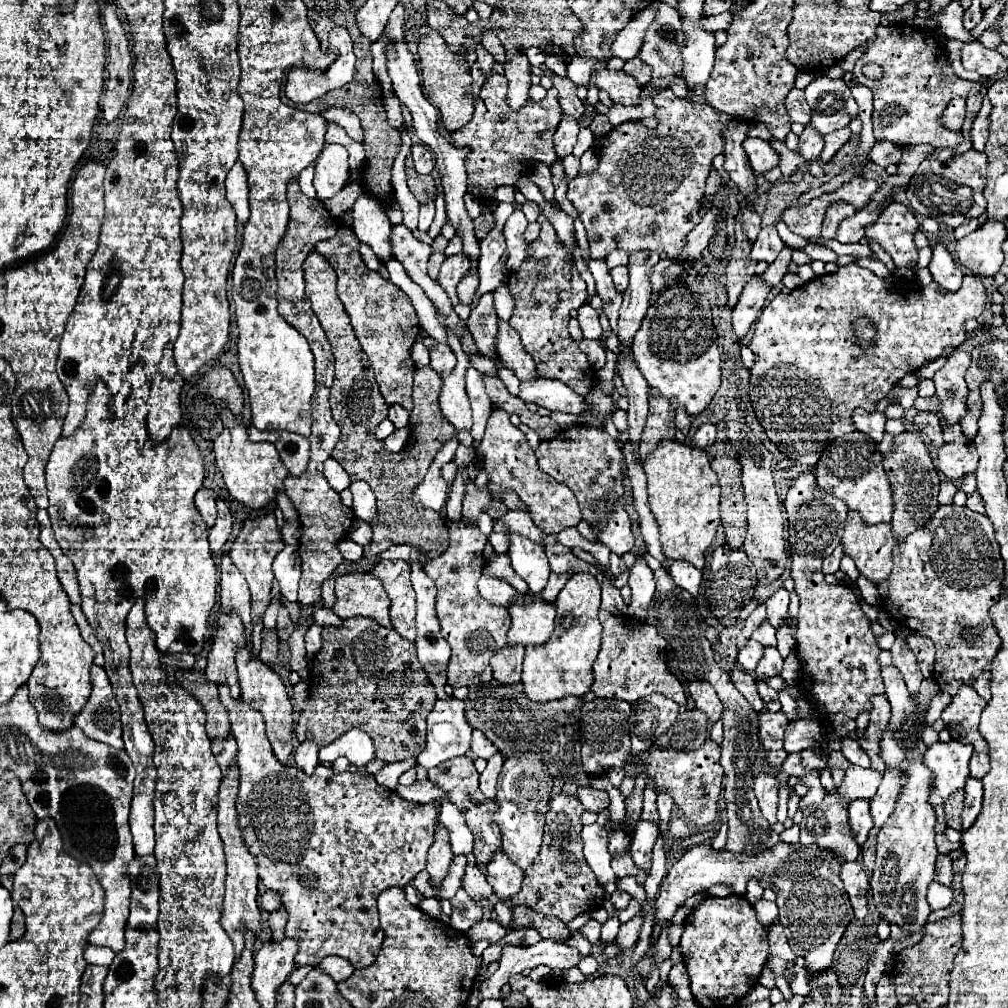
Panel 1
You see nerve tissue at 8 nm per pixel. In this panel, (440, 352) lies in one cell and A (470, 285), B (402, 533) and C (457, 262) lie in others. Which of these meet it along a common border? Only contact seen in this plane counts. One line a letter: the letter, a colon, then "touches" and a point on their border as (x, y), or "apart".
A: apart
B: touches (435, 371)
C: apart

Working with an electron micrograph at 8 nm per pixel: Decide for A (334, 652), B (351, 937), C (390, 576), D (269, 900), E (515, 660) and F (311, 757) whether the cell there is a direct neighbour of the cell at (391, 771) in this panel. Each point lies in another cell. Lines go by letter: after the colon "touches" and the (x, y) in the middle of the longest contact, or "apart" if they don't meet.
A: touches (400, 760)
B: touches (382, 784)
C: apart
D: apart
E: apart
F: apart

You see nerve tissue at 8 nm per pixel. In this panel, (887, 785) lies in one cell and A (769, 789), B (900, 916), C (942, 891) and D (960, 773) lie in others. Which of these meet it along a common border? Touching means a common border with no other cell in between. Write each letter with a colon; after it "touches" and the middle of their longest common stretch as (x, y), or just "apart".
A: apart
B: touches (897, 795)
C: apart
D: apart

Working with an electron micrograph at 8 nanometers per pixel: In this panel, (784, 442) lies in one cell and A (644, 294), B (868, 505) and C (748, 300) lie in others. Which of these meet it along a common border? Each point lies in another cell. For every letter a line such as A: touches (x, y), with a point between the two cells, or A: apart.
A: apart
B: touches (829, 443)
C: touches (758, 314)

